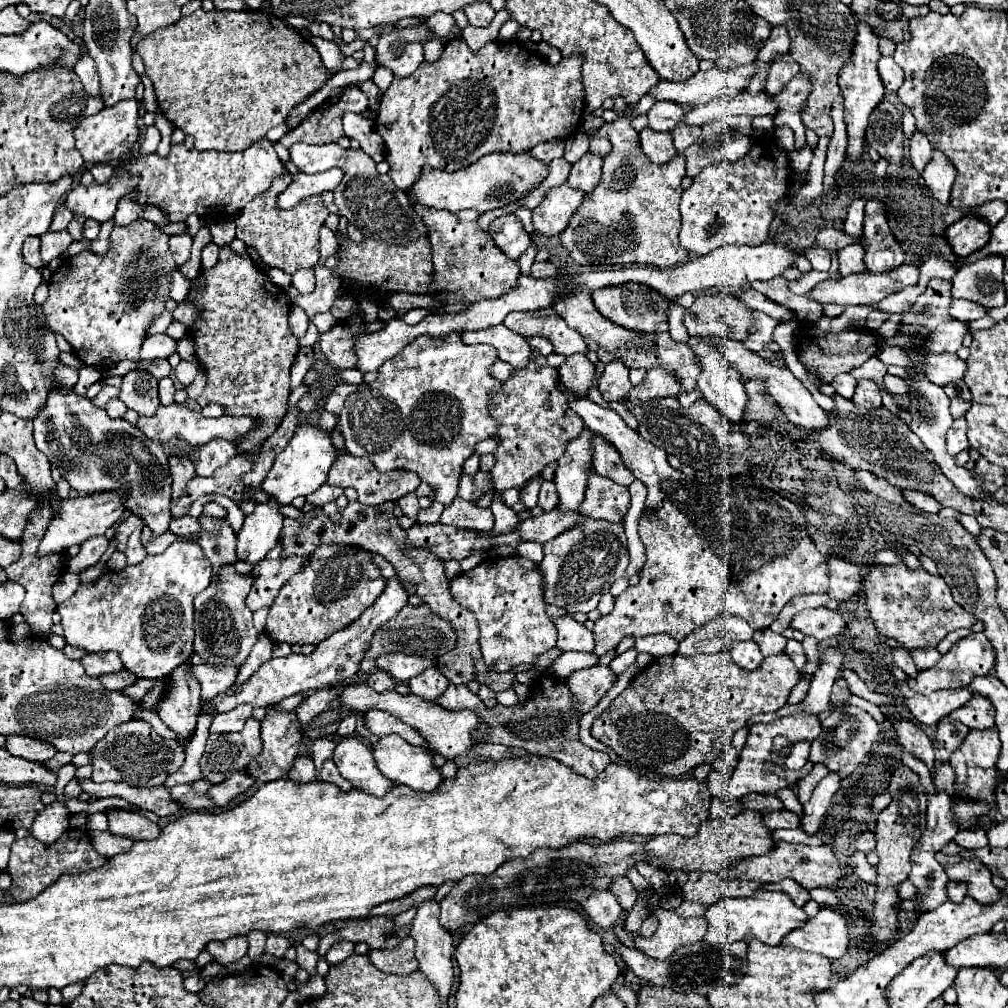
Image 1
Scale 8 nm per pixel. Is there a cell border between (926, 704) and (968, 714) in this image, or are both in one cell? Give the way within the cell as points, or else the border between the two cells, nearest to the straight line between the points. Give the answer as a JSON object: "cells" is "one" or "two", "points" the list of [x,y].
{"cells":"two","points":[[949,716],[953,711],[960,709],[961,707],[963,707],[963,705],[966,705],[971,700],[971,697],[973,697],[972,692]]}

